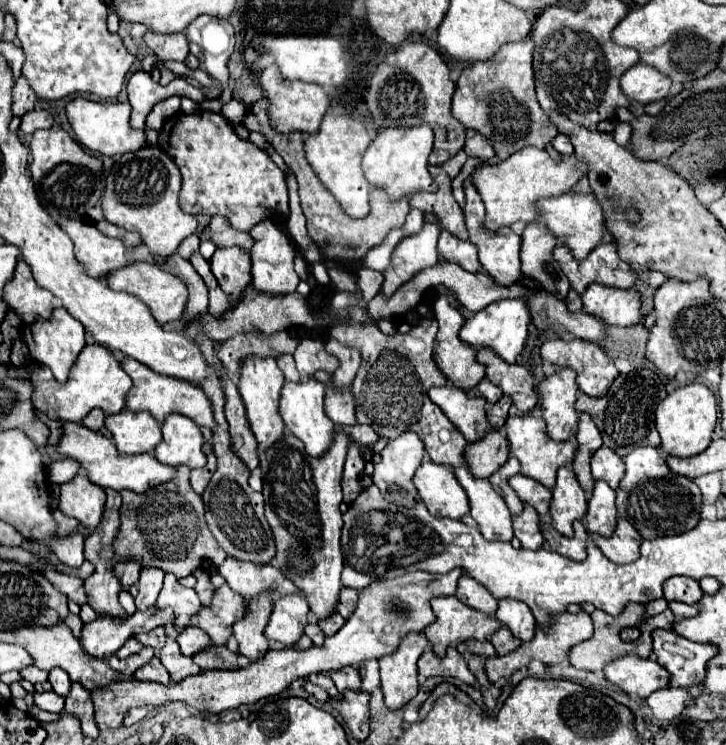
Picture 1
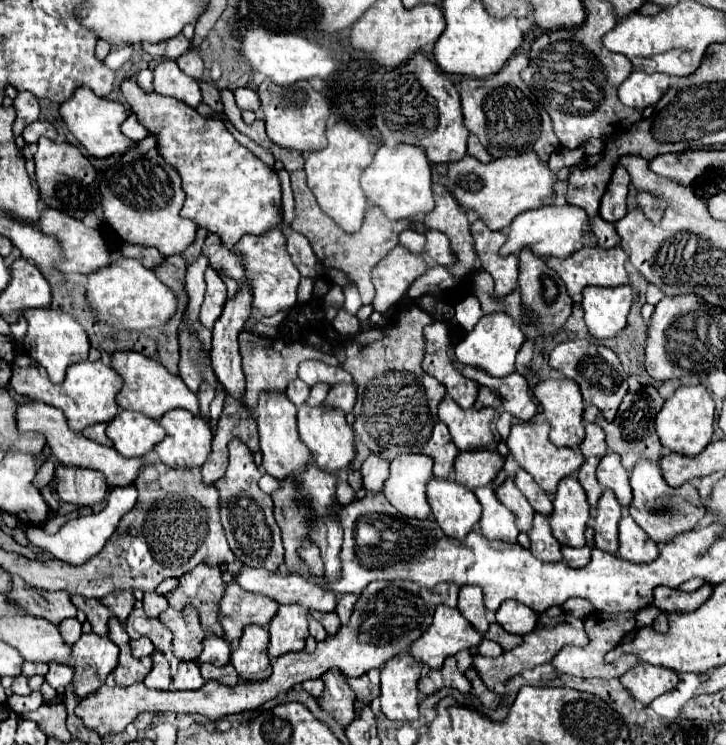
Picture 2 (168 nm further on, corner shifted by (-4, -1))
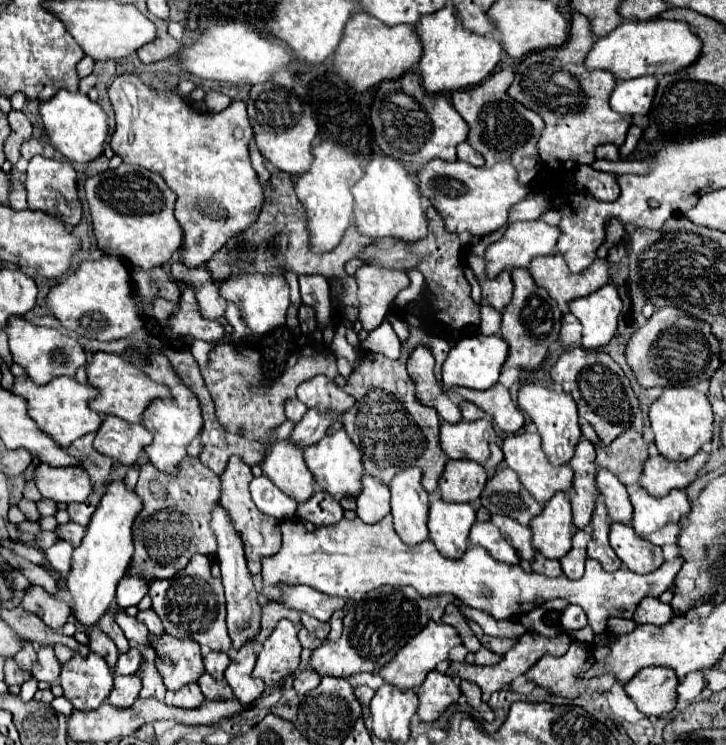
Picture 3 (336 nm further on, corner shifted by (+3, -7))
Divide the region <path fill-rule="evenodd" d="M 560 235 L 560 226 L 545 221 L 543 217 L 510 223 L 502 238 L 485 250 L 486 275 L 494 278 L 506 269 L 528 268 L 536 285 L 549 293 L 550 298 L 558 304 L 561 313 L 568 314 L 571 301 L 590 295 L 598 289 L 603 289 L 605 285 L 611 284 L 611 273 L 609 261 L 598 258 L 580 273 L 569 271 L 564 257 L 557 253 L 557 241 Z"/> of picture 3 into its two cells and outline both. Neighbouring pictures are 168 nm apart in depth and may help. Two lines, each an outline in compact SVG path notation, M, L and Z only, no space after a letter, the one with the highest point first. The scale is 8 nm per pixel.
M543 217L510 223L502 238L485 250L486 275L494 278L506 269L528 268L532 259L557 253L557 241L560 235L560 226L545 221Z
M555 253L532 259L531 263L529 263L528 271L530 271L536 285L543 288L545 292L549 293L550 298L556 301L560 312L563 314L569 313L569 303L571 301L590 295L590 293L594 293L598 289L603 289L605 285L611 284L611 273L609 272L609 261L607 259L596 258L584 271L574 273L569 271L564 257Z

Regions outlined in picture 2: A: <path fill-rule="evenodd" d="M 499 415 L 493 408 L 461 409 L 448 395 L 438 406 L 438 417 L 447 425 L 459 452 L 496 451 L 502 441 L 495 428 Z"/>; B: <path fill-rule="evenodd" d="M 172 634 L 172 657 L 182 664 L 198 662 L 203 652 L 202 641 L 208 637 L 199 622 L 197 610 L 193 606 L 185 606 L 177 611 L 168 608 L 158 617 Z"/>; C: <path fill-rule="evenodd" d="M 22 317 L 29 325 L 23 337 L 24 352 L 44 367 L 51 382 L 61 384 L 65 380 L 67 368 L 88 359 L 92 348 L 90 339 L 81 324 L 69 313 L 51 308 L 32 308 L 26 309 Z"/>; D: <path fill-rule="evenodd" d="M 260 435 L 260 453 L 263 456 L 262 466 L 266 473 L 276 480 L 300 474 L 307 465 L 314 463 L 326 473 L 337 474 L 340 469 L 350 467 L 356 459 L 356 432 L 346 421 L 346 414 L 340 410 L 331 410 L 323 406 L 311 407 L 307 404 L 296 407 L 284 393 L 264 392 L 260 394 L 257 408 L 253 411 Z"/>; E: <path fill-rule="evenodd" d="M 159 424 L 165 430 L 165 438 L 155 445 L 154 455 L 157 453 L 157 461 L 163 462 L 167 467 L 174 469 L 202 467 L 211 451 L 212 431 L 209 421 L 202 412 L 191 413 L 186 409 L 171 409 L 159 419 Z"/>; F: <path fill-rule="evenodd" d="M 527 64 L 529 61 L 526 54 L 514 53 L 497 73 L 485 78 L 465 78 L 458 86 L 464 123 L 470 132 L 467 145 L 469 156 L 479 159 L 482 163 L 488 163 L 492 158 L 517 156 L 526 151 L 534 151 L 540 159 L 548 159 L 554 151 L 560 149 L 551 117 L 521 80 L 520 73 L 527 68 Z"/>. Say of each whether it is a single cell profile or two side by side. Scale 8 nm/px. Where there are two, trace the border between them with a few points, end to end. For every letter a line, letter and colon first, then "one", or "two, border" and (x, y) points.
A: one
B: one
C: one
D: two, border (298, 408), (296, 410), (298, 436), (308, 448), (313, 462)
E: one
F: two, border (470, 134), (473, 134), (478, 139), (492, 157)

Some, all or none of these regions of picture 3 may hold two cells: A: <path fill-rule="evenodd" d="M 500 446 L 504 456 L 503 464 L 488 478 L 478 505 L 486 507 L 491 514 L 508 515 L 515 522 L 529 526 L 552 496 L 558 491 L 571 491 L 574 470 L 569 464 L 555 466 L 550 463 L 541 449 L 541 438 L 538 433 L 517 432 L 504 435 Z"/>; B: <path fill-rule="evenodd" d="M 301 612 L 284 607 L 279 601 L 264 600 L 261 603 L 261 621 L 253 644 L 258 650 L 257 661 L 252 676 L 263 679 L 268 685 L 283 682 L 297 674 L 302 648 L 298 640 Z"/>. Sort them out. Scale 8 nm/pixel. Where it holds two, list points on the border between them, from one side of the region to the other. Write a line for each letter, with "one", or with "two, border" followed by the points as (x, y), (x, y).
A: two, border (502, 464), (509, 466), (516, 473), (521, 484), (542, 505)
B: two, border (299, 626), (288, 618), (282, 618), (257, 649)

